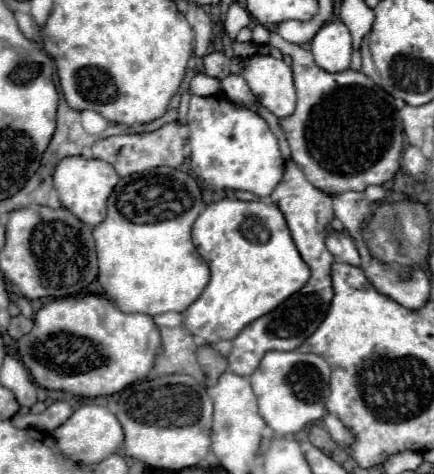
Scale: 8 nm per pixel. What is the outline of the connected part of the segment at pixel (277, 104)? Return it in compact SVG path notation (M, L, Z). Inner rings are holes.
M254 54L244 64L244 80L252 94L266 106L276 118L288 118L294 114L296 92L292 84L292 68L284 60Z

